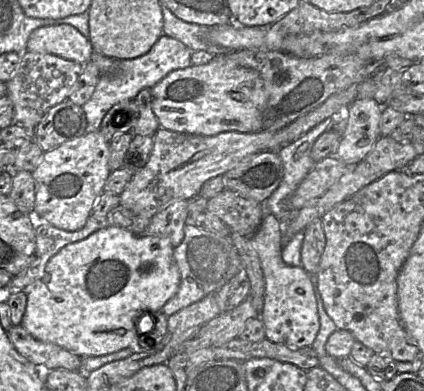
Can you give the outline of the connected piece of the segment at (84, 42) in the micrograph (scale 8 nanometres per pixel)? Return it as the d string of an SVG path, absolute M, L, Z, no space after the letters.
M68 24L34 30L29 36L26 50L54 54L82 65L87 64L94 53L90 39Z

